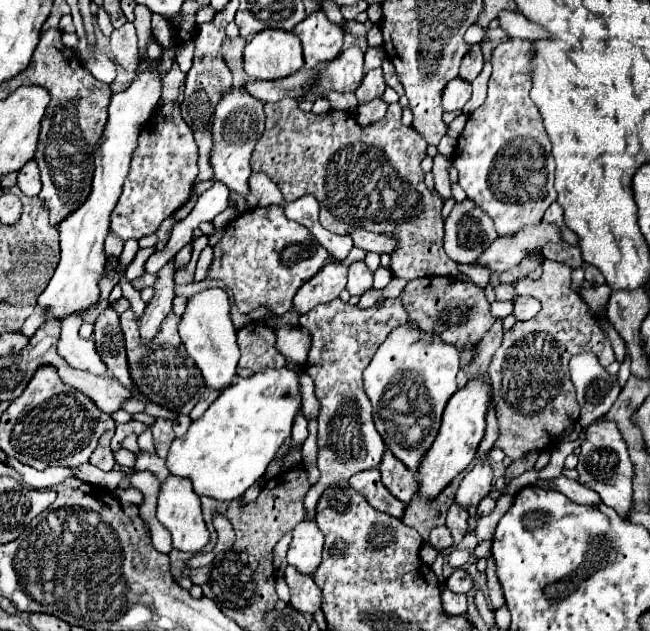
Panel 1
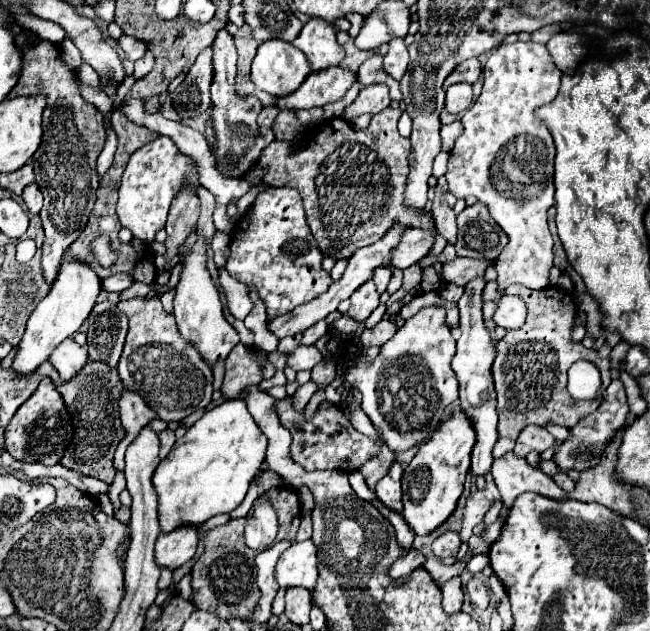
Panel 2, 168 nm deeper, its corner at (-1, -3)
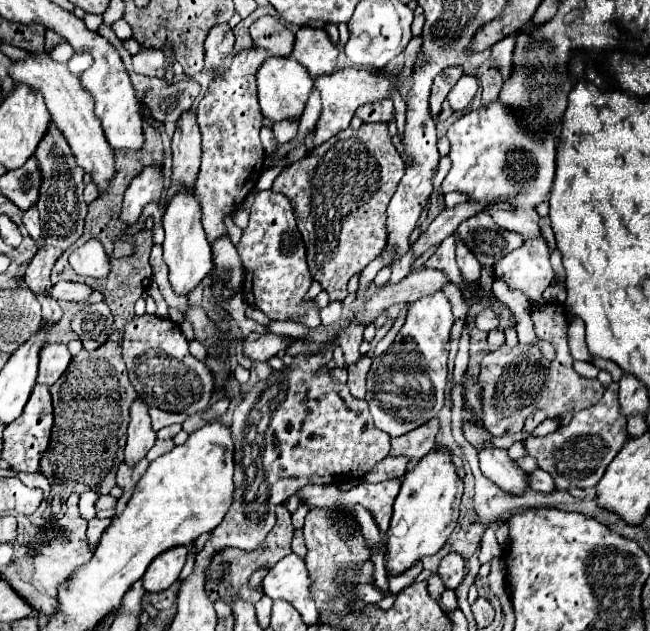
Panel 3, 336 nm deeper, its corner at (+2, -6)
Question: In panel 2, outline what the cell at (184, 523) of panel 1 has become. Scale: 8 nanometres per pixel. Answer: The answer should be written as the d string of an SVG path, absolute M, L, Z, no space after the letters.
M177 528L169 534L161 534L155 544L155 562L159 568L175 570L195 556L197 528Z

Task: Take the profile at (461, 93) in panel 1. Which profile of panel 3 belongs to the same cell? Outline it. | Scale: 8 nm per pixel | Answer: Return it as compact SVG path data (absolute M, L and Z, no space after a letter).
M470 75L460 77L460 81L458 81L458 83L450 89L450 93L448 93L448 103L450 103L450 107L452 107L454 111L464 111L464 109L470 105L470 101L474 99L476 89L478 89L478 81L476 81L474 77L470 77Z

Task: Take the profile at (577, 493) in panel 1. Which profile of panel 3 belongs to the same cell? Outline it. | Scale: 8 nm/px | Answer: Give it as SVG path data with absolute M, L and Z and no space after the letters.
M484 449L478 453L482 473L510 495L522 495L530 489L530 475L508 457L506 449Z

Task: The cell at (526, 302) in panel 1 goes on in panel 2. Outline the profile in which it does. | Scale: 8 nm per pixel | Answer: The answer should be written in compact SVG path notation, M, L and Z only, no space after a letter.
M503 296L497 302L497 310L493 314L493 322L503 328L519 328L525 322L525 302L517 296Z

